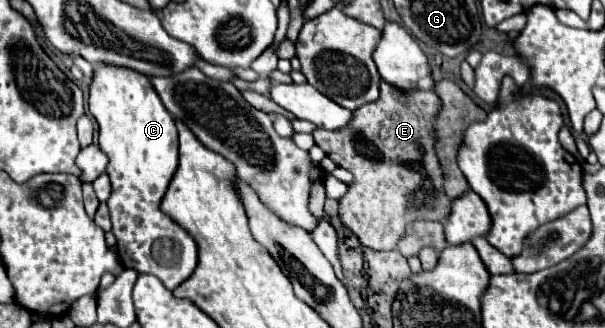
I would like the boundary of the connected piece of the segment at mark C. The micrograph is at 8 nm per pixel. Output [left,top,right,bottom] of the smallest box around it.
[88,64,198,290]

